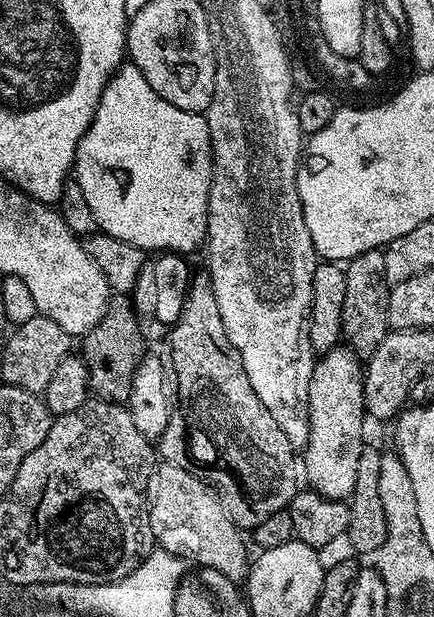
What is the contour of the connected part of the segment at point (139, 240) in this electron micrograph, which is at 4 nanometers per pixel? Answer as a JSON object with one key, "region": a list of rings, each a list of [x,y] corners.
{"region":[[[125,62],[106,85],[98,101],[98,109],[94,113],[92,124],[86,129],[78,145],[74,164],[74,182],[80,186],[83,195],[86,196],[86,202],[94,212],[97,228],[103,234],[118,237],[118,241],[130,241],[130,245],[141,247],[146,253],[187,253],[186,251],[192,251],[195,247],[203,248],[208,237],[208,198],[212,184],[212,142],[208,120],[201,112],[178,109],[170,105],[170,101],[158,97],[158,93],[150,89],[146,77],[142,77],[140,70],[132,62]]]}

